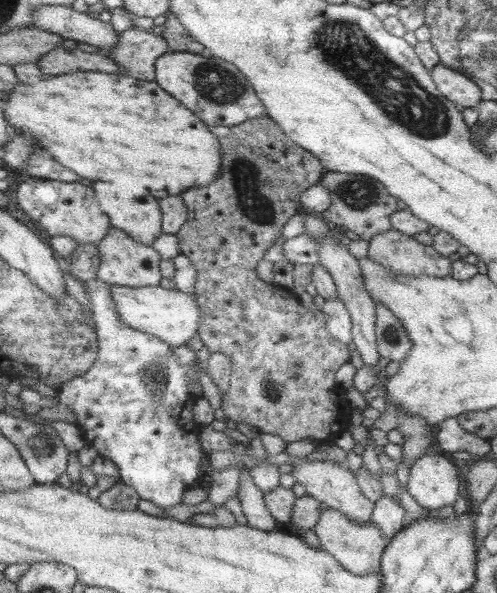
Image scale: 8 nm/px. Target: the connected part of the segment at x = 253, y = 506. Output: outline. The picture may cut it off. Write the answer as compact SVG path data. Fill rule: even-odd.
M245 467L240 471L239 489L235 496L241 502L247 517L247 525L262 530L273 530L280 527L266 508L264 493L253 483L249 468Z

